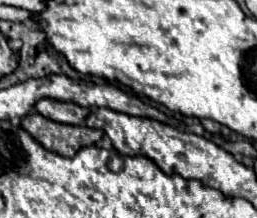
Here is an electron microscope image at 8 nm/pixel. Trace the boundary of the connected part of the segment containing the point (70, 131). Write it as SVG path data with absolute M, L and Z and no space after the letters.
M29 112L21 126L47 150L57 152L61 156L75 156L81 148L97 144L105 132L85 128L85 126L69 126L69 124L57 124L39 112Z

